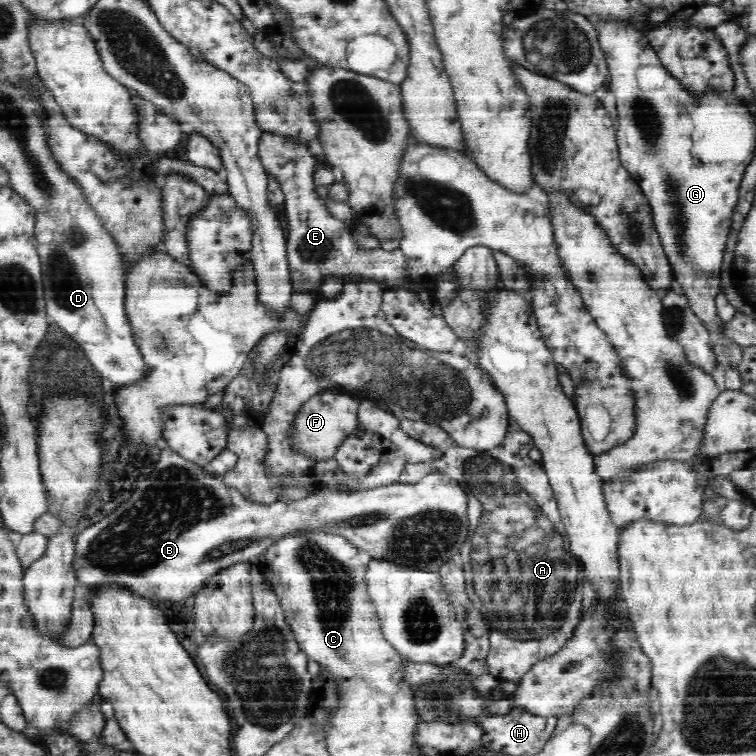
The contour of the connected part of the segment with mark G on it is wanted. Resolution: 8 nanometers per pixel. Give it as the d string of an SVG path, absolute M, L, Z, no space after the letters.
M633 13L620 17L590 15L588 19L598 34L607 62L607 86L617 99L616 127L622 164L639 181L650 204L655 227L670 261L673 281L688 297L689 307L711 334L715 366L738 371L747 350L726 332L727 322L718 314L716 298L738 187L751 158L744 162L698 162L692 156L692 112L699 99L682 90L670 74L666 74L662 86L650 90L642 90L640 86L638 72L644 66L662 68L646 30L641 27L641 16Z

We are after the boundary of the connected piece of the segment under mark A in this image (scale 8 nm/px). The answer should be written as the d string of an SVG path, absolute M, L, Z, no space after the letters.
M400 419L400 422L404 432L437 452L442 459L407 463L399 481L414 484L426 474L438 471L454 479L468 497L469 533L459 550L462 560L458 560L458 564L462 564L462 572L466 572L465 592L474 604L478 604L478 612L482 612L482 620L486 620L490 632L492 650L487 656L490 674L500 681L520 682L534 668L534 664L557 655L573 640L578 628L581 628L583 613L587 612L589 604L582 561L568 550L567 526L562 522L550 477L543 464L532 460L528 454L535 446L533 438L509 422L508 433L498 446L478 451L460 446L439 425L412 419Z

